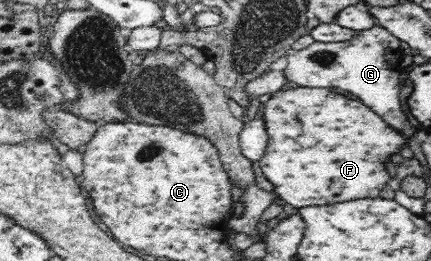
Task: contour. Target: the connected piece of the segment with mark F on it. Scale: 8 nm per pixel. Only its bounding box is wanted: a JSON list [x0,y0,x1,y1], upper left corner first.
[259,87,408,209]

